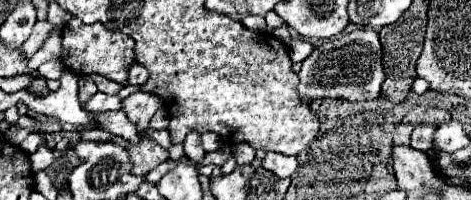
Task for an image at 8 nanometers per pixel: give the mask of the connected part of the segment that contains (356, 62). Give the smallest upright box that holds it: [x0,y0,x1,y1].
[298,30,386,102]

